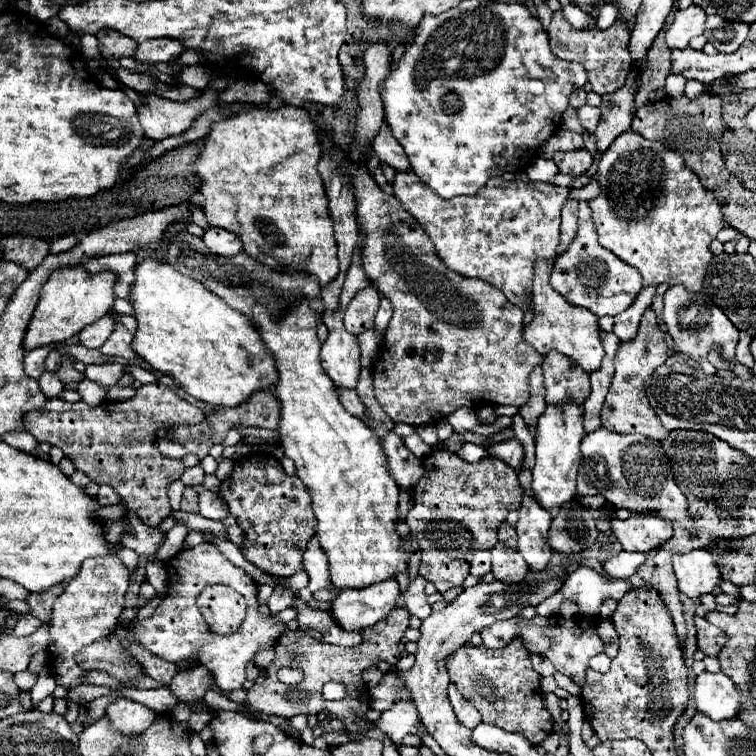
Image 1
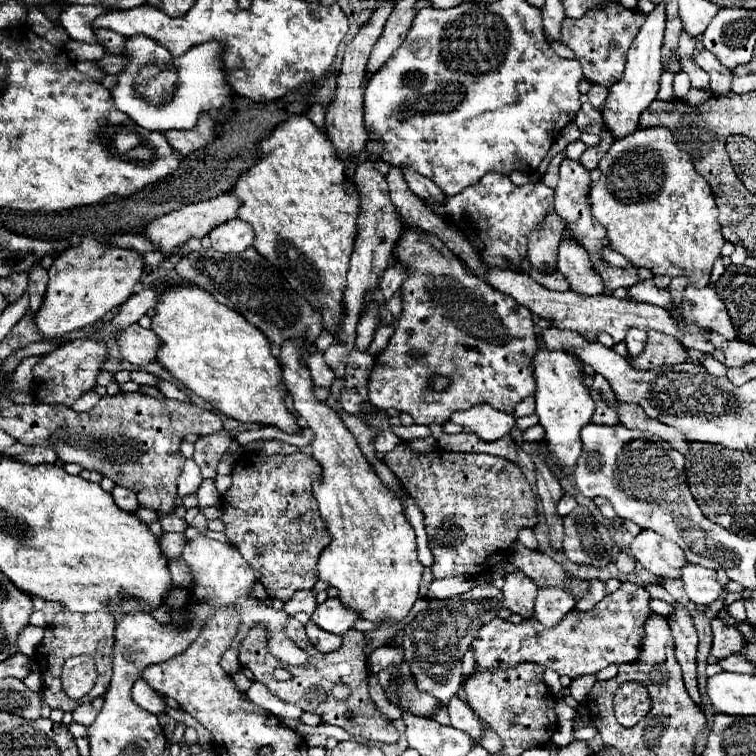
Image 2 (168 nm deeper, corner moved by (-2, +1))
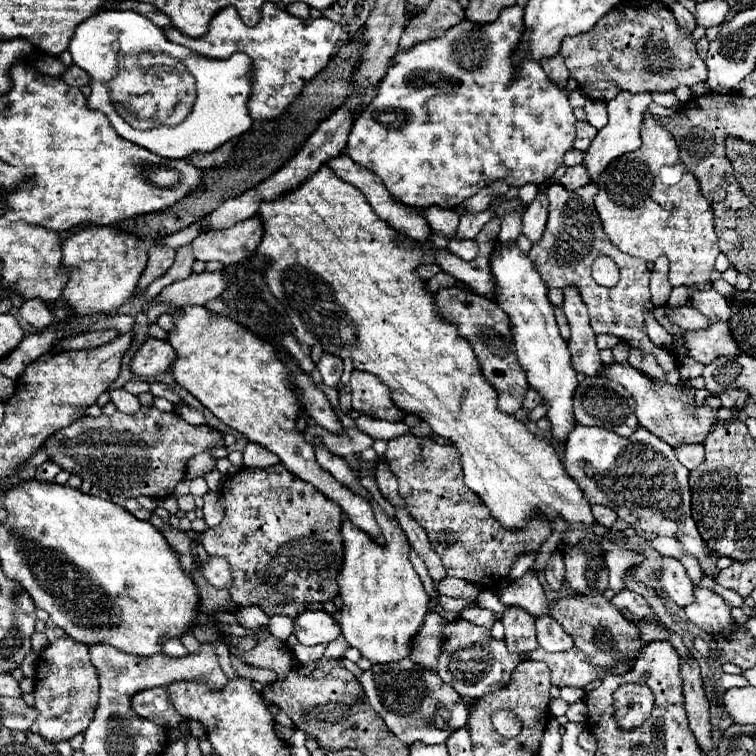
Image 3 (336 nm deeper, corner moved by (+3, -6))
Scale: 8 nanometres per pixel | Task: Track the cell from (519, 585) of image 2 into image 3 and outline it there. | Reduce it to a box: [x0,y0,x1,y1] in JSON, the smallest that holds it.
[503,606,537,658]

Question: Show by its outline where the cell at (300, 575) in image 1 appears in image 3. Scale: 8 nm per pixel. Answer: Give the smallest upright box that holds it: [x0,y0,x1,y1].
[315,438,429,664]

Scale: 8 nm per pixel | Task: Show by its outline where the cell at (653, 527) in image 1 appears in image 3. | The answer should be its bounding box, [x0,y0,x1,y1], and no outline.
[659,558,695,608]

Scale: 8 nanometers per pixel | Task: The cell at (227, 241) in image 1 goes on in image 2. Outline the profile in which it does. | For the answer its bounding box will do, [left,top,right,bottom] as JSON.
[210,219,254,253]

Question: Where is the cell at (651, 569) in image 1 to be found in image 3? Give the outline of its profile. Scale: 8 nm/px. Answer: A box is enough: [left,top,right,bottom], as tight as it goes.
[681,660,713,753]

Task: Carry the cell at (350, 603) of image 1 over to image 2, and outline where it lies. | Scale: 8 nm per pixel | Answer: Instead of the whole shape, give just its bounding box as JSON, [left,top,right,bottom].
[312,597,360,635]

